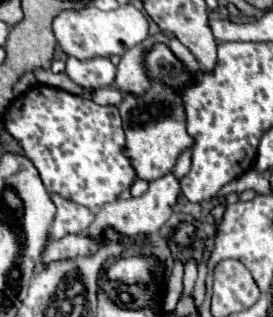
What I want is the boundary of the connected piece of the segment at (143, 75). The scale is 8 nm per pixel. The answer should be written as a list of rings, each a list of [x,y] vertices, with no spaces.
[[[158,32],[148,36],[148,40],[144,40],[144,44],[138,44],[136,48],[130,48],[118,64],[118,74],[116,74],[116,82],[112,84],[112,88],[118,88],[122,94],[142,94],[144,90],[148,90],[150,86],[150,76],[148,76],[148,66],[144,64],[144,56],[150,52],[152,46],[156,44],[166,44],[168,42],[168,34]]]

